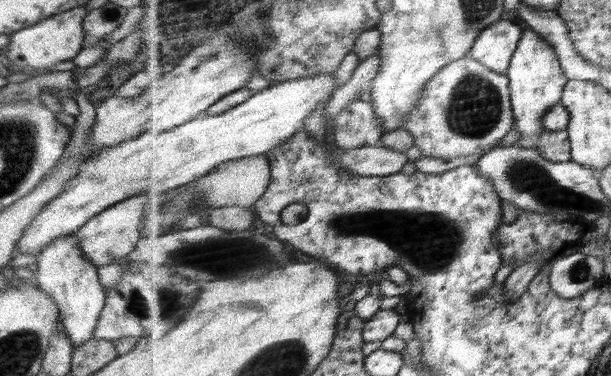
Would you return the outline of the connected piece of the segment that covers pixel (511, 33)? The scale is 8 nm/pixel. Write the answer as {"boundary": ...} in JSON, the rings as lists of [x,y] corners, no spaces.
{"boundary":[[[501,20],[482,32],[469,55],[494,72],[508,74],[524,35],[525,30],[512,20]]]}

